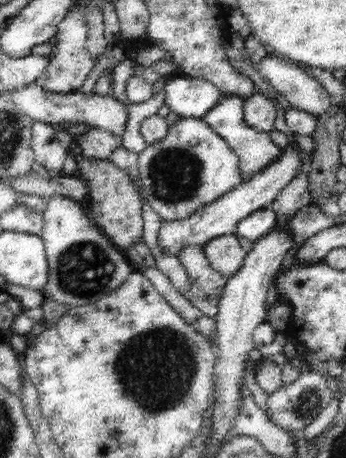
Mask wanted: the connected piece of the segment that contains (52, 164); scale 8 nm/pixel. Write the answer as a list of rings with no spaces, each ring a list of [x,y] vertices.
[[[35,122],[32,125],[32,150],[36,162],[43,164],[47,170],[60,172],[64,166],[67,148],[56,137],[59,132],[48,123]]]

